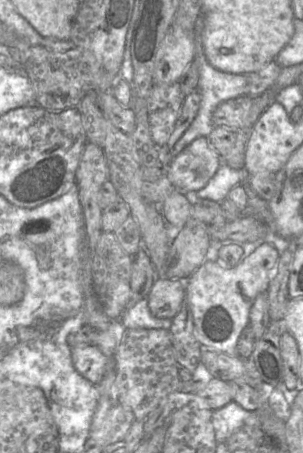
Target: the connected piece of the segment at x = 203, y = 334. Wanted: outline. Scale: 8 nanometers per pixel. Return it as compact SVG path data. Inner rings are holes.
M263 243L232 268L225 267L219 261L205 260L195 270L186 283L185 300L193 317L195 337L202 347L223 352L232 357L237 354L237 341L241 332L250 323L250 310L256 297L268 290L272 274L280 257L279 250L271 243Z

